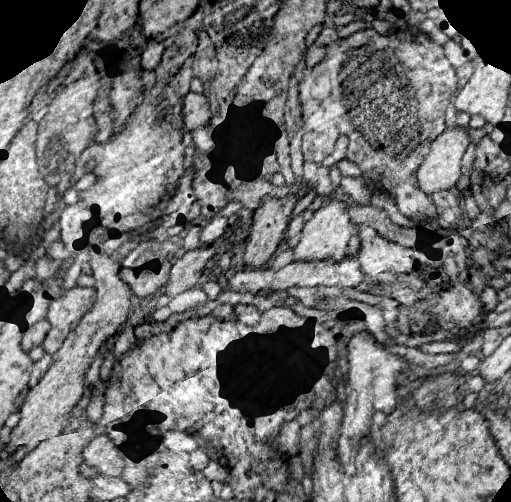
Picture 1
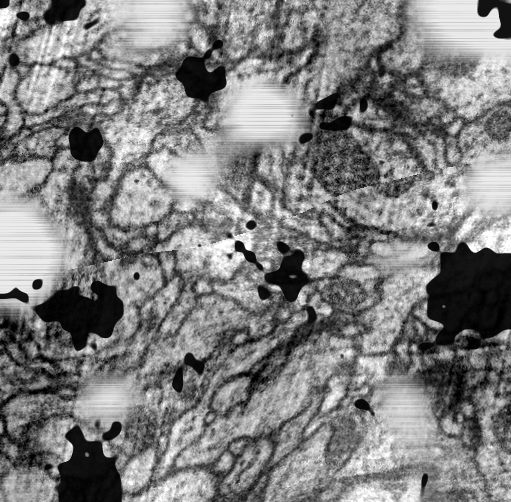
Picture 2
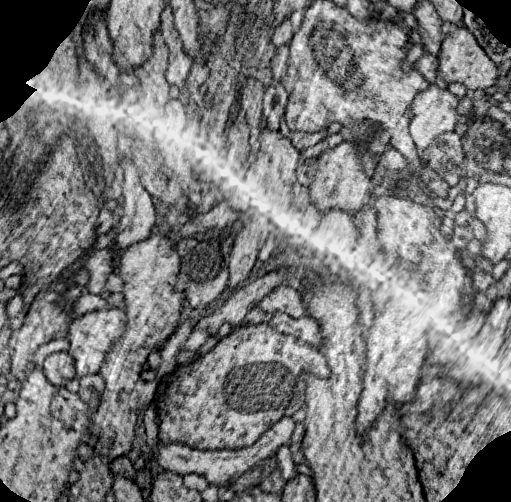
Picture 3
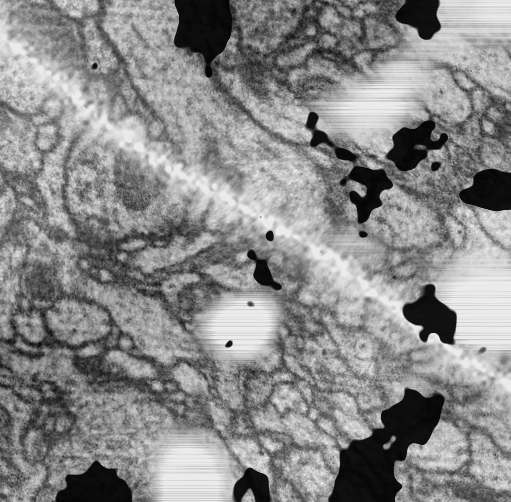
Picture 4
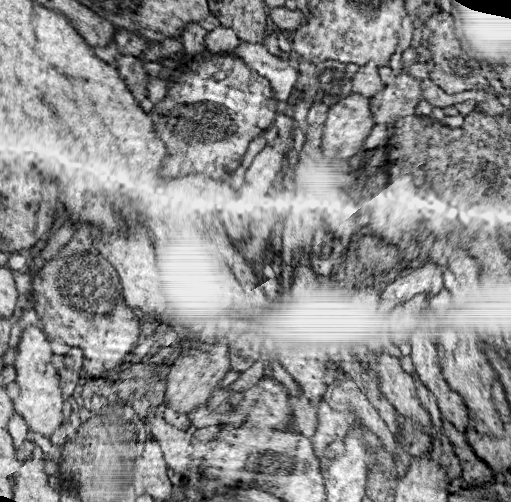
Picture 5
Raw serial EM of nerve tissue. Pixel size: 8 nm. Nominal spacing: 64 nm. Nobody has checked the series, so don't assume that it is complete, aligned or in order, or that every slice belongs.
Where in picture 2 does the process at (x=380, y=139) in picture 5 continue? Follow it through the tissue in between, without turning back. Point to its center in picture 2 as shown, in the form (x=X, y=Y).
(x=421, y=331)

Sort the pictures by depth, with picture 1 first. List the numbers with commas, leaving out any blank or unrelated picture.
1, 2, 3, 4, 5

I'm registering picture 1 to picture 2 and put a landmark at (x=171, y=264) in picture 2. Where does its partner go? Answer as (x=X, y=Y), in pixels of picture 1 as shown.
(x=305, y=169)

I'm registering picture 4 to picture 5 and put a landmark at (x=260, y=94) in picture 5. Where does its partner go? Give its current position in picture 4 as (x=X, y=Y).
(x=85, y=211)

